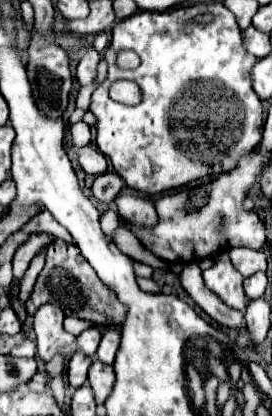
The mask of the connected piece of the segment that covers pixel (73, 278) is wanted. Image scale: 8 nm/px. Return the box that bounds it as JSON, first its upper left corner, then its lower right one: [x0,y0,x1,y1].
[26,239,126,325]

